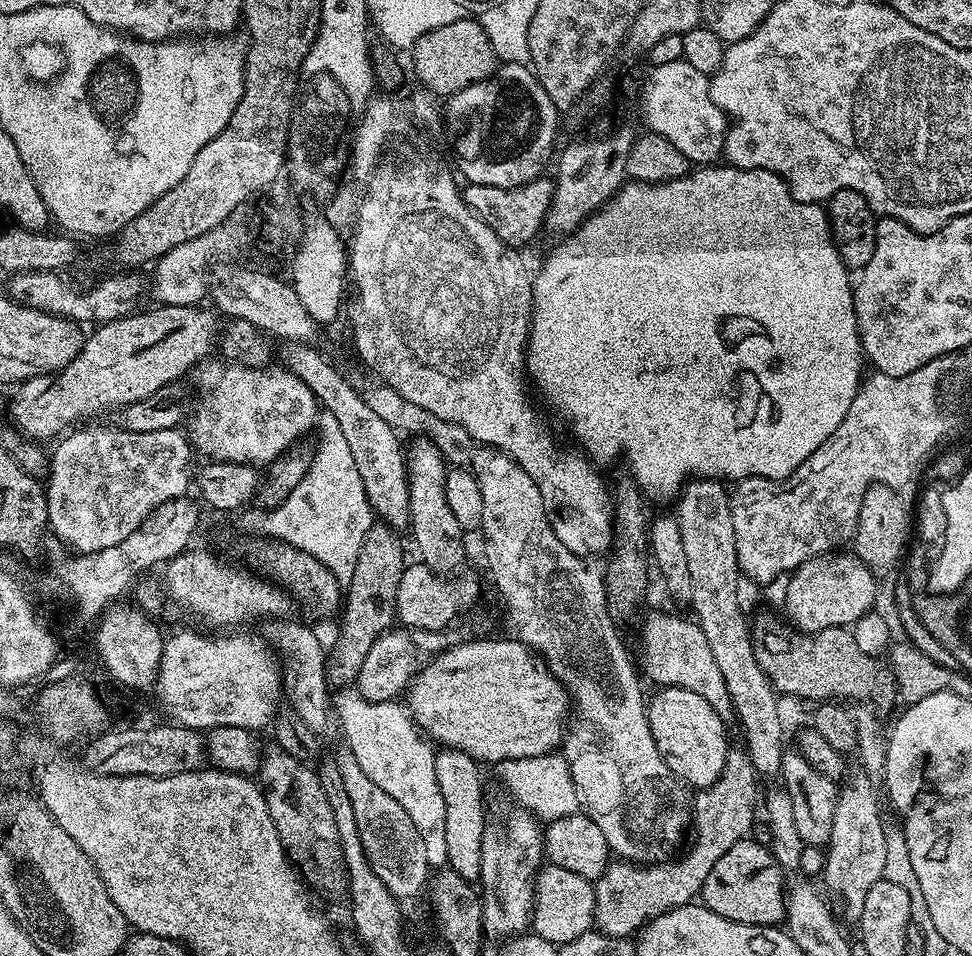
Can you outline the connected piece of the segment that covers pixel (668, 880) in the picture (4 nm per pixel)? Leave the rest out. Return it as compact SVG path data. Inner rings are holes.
M740 746L729 747L726 762L722 766L722 774L718 774L718 778L711 786L695 793L694 828L696 824L696 837L693 838L692 845L685 850L684 856L678 857L677 860L665 859L663 862L653 862L643 866L635 862L617 859L615 862L609 863L601 876L596 877L594 881L596 905L592 915L595 927L607 936L626 938L631 934L639 933L640 929L654 917L683 904L693 903L699 897L700 888L706 882L706 874L710 874L714 862L718 862L718 858L722 858L722 854L726 854L726 850L730 850L730 846L745 839L751 833L748 831L751 830L756 816L758 820L756 783L758 783L758 777L747 751Z

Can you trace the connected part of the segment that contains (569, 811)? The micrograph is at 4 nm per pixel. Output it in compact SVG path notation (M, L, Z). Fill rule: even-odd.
M553 750L544 756L532 758L504 760L498 766L498 772L504 779L509 794L516 799L513 801L541 822L574 816L581 811L574 778L570 774L570 766L559 751Z

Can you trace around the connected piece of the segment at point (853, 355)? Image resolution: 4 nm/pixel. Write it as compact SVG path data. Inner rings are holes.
M700 166L695 170L689 171L687 176L671 180L665 184L638 184L628 182L621 187L620 191L600 207L597 212L592 213L587 220L583 220L578 228L573 232L567 233L552 249L548 252L548 257L540 264L540 269L535 269L532 281L532 325L528 331L528 351L526 353L526 372L530 377L531 383L538 391L544 395L544 400L565 420L572 424L572 432L576 435L576 440L585 448L593 461L596 460L616 460L620 452L624 455L624 460L628 463L631 479L635 480L636 487L649 501L652 500L671 500L675 501L680 496L686 481L689 478L719 478L721 481L739 482L757 476L767 480L786 480L818 450L818 446L825 444L842 426L846 418L846 410L850 410L850 402L854 402L856 393L862 387L862 375L860 367L865 367L866 360L862 355L860 346L860 331L858 322L854 314L854 280L850 275L850 269L844 265L840 257L840 251L836 248L836 241L832 239L832 223L828 221L828 213L820 204L803 204L793 198L789 192L787 184L778 174L770 170L746 170L745 168L733 168L731 166Z

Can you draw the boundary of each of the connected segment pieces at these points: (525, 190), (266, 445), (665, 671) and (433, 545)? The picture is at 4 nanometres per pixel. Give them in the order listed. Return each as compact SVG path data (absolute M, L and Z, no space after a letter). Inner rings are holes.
M541 178L531 180L522 186L513 188L499 188L498 186L482 186L481 184L468 184L463 189L464 201L472 207L473 212L502 238L512 248L523 249L545 225L548 210L554 198L555 183L551 179Z
M209 358L196 365L194 377L196 376L196 388L200 391L200 397L197 400L195 397L194 411L190 416L190 441L191 447L199 455L201 452L209 461L268 466L302 441L300 439L308 431L311 433L317 427L318 401L310 386L306 386L302 378L298 378L287 368L274 367L248 368L220 358Z
M652 612L645 618L644 625L640 628L639 671L645 677L673 676L676 679L673 680L675 687L694 690L694 694L706 698L706 702L710 702L710 706L714 706L717 712L727 713L730 701L722 670L718 670L718 662L714 662L714 654L706 642L706 634L702 634L699 623L689 620L671 616L668 612Z
M417 435L406 444L406 463L409 490L410 533L416 543L419 563L432 572L452 574L464 560L465 529L460 527L458 518L446 502L446 478L450 475L450 465L443 452L427 436Z

